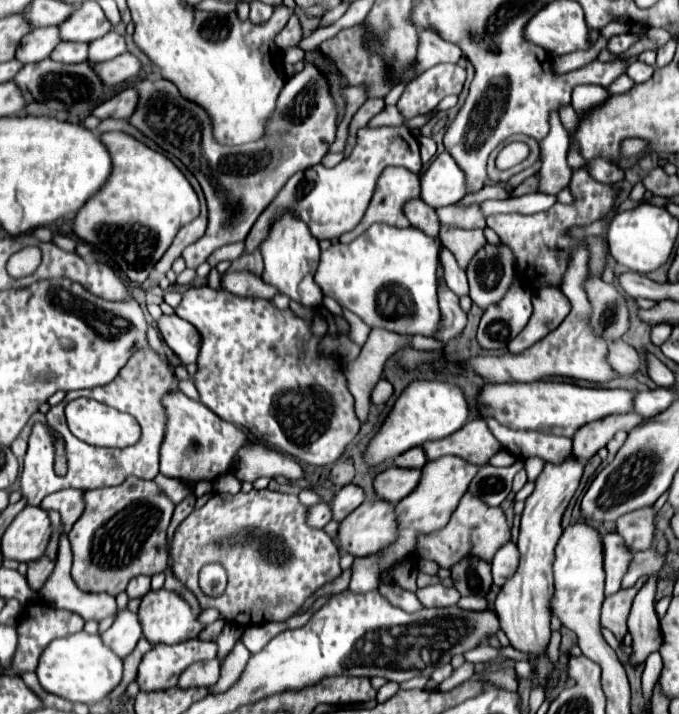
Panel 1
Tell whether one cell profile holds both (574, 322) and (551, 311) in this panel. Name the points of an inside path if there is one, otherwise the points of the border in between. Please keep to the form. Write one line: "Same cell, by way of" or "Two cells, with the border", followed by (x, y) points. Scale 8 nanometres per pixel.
Two cells, with the border (506, 351), (519, 354), (560, 326), (564, 318), (570, 313), (571, 304), (559, 287)

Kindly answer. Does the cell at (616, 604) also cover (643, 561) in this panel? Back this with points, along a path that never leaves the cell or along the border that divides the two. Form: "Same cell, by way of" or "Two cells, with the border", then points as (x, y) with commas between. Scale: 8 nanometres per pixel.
Two cells, with the border (621, 589), (627, 590), (628, 588), (634, 586), (634, 584), (636, 584), (636, 582), (641, 577), (647, 577)

